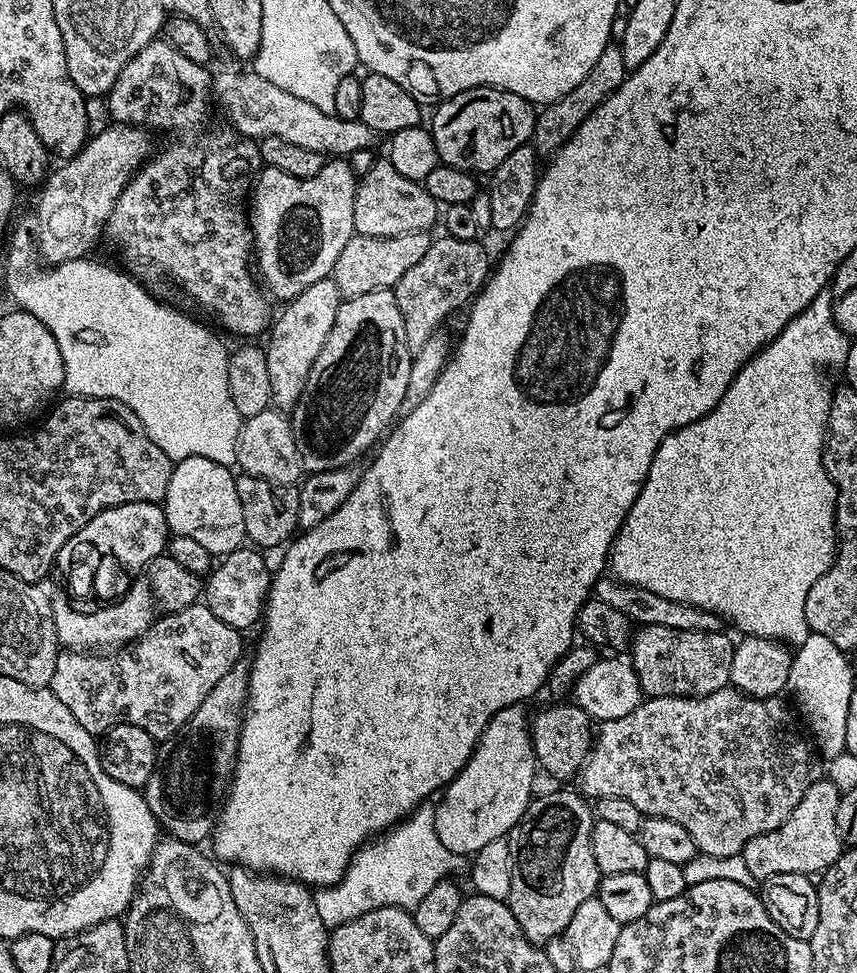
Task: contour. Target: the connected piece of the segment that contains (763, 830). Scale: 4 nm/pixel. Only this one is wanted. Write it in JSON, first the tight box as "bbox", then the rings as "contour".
{"bbox":[578,687,822,856],"contour":[[[734,687],[714,690],[714,694],[705,696],[653,696],[646,698],[637,708],[630,710],[623,718],[617,720],[605,720],[595,729],[592,748],[588,751],[588,757],[584,759],[584,765],[578,773],[579,791],[585,797],[595,798],[598,796],[609,796],[610,798],[627,798],[633,806],[645,817],[657,816],[658,818],[670,818],[670,822],[678,822],[694,838],[697,853],[706,856],[739,856],[744,851],[746,842],[750,838],[758,838],[758,834],[766,834],[770,830],[780,828],[782,822],[802,802],[806,790],[815,780],[821,779],[822,764],[814,751],[813,745],[806,739],[805,733],[796,729],[797,717],[793,709],[783,704],[783,699],[775,696],[767,696],[760,700],[757,696],[748,696]]]}

